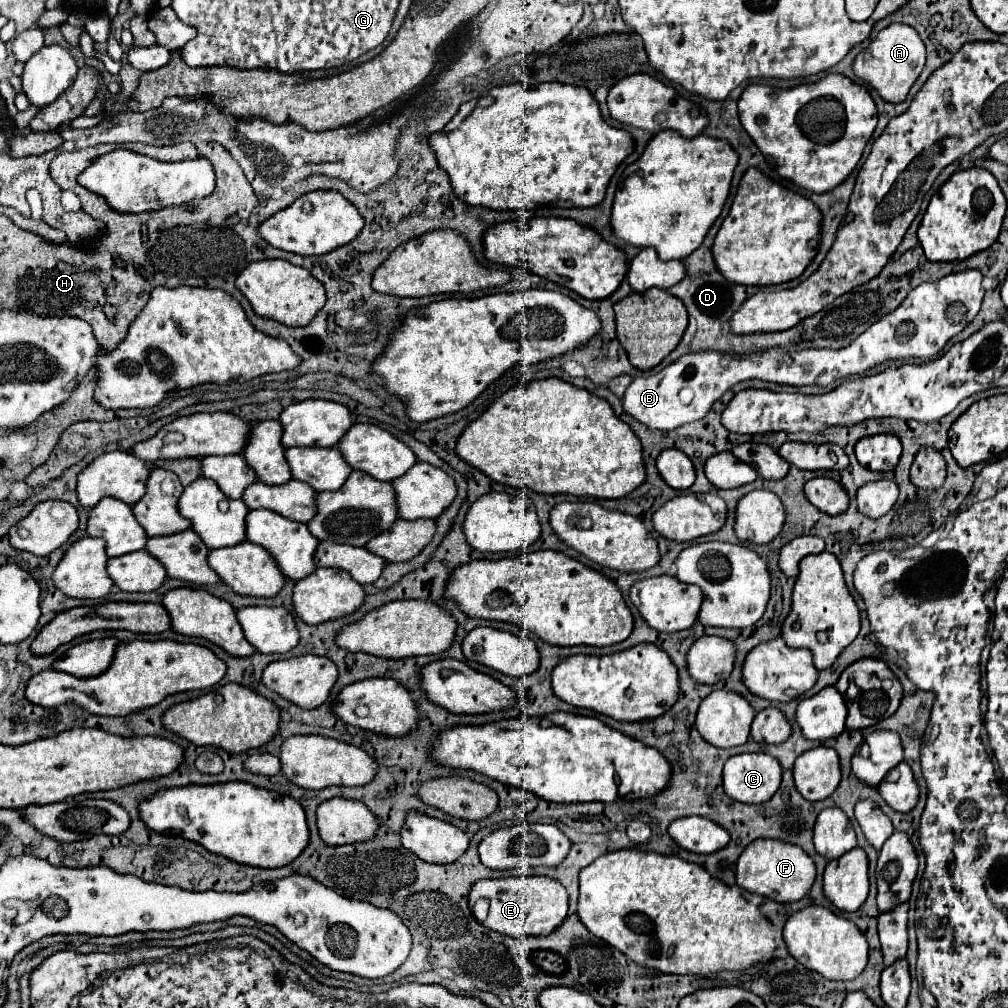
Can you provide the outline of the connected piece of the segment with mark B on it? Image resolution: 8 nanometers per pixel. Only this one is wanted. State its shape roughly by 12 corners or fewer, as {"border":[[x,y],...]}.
{"border":[[977,269],[921,283],[849,347],[683,355],[623,409],[671,431],[739,381],[827,387],[935,357],[979,313]]}

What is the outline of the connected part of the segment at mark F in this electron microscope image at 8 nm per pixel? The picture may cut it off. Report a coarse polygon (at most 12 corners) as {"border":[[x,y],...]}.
{"border":[[757,839],[737,861],[737,885],[777,903],[807,895],[813,859]]}

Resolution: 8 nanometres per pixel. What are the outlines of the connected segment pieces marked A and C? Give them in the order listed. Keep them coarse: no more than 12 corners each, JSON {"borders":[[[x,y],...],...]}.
{"borders":[[[905,23],[879,31],[853,73],[883,101],[905,101],[925,45]],[[769,753],[727,759],[723,789],[765,803],[781,783]]]}

